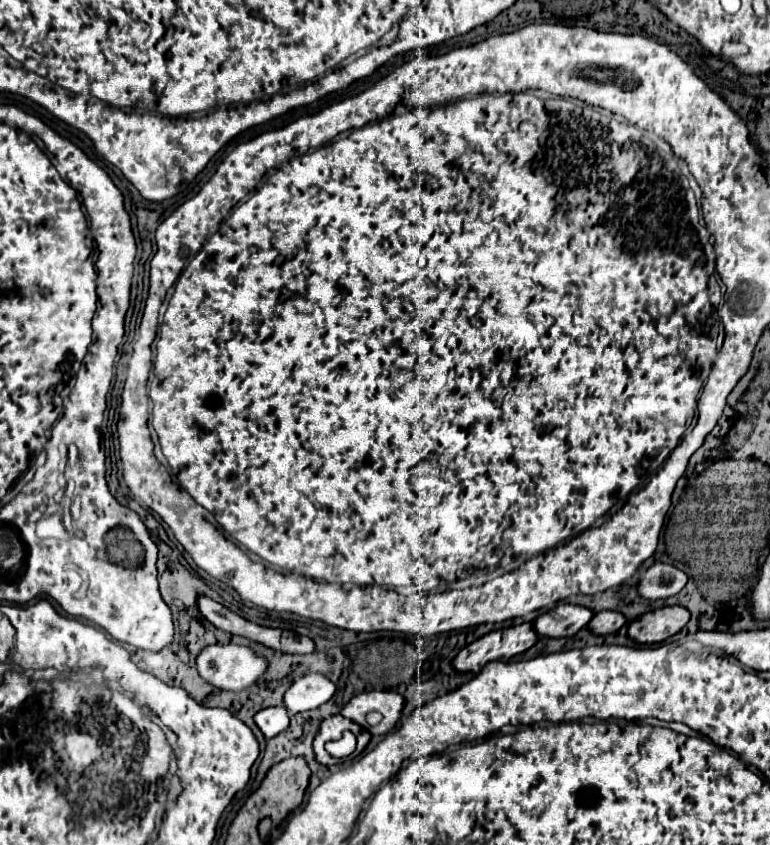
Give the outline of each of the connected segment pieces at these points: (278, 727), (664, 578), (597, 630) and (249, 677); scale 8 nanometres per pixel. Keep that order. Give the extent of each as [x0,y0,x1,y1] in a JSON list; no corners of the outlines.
[[255,706,289,738],[639,564,687,600],[589,610,627,634],[197,644,269,690]]

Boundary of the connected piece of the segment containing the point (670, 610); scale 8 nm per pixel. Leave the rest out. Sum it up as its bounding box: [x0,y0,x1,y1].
[629,606,691,644]

